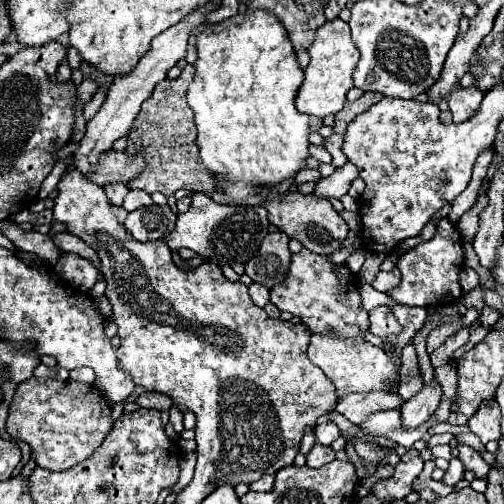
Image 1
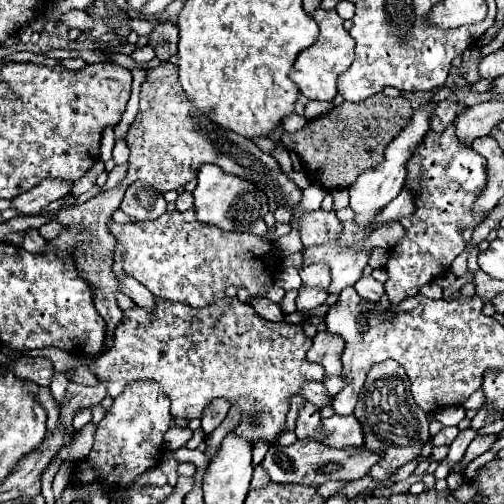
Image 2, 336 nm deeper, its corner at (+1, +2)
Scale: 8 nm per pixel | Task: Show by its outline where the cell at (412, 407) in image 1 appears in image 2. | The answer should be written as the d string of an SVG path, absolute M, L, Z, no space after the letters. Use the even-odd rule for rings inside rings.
M299 439L297 443L289 447L281 445L271 445L261 467L269 473L271 481L277 483L301 483L301 485L321 485L331 479L343 479L343 481L355 481L361 479L375 463L383 459L383 453L379 451L369 451L365 447L357 449L331 449L329 445L317 443L317 441L305 441Z

